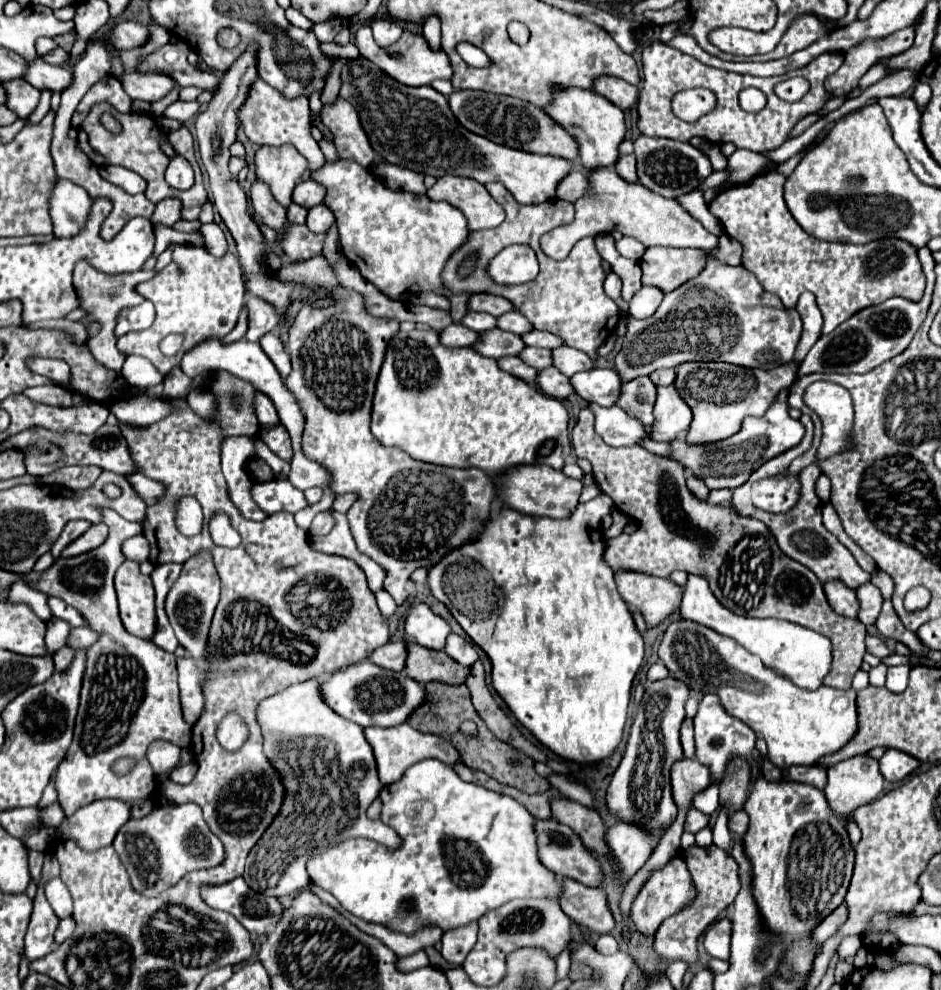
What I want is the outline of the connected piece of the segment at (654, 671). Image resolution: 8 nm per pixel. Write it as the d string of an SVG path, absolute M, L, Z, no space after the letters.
M656 662L654 666L650 666L647 672L647 679L651 682L656 680L664 679L670 676L669 670L662 664L662 662Z

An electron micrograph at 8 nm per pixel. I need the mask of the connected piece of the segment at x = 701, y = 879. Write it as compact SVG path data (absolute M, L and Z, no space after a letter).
M694 844L694 846L684 850L684 862L686 862L686 866L690 870L696 896L678 914L674 914L674 916L670 916L668 920L662 922L662 926L656 932L654 950L660 956L666 956L668 960L682 958L688 964L694 964L696 962L698 936L716 920L716 916L724 908L728 908L734 902L734 898L736 898L736 894L740 890L740 882L738 882L738 862L734 862L734 858L726 850L722 850L718 846L702 848L702 846Z

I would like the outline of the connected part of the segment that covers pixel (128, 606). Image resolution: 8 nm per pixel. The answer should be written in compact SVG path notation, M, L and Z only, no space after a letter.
M124 562L114 578L119 614L130 634L151 640L156 630L152 580L140 574L136 562Z

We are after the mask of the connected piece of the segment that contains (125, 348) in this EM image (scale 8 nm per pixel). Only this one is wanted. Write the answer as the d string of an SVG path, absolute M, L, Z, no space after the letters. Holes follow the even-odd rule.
M174 244L172 262L162 272L158 272L156 278L140 284L138 292L154 304L156 320L148 330L124 334L118 340L118 350L122 350L124 356L138 354L138 356L150 358L156 370L160 370L162 374L168 374L174 366L180 364L182 356L190 352L190 348L196 348L200 342L212 340L214 332L234 330L238 322L238 314L244 304L246 288L244 288L244 272L234 254L226 252L222 258L214 258L206 248ZM188 294L194 294L194 296L188 296ZM172 332L184 334L186 340L182 350L170 358L160 352L158 344L164 336Z

